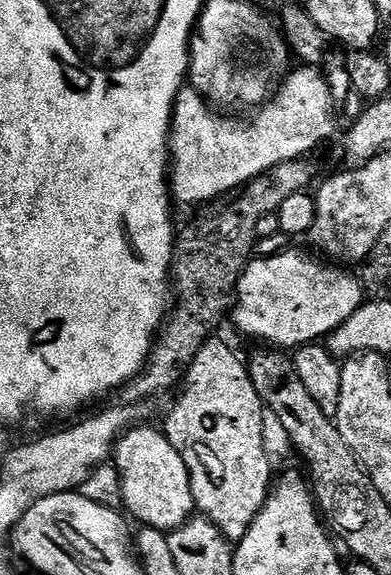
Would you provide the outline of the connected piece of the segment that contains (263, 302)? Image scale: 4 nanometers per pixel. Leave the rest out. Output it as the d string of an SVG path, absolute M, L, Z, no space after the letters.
M283 251L280 255L269 256L268 259L252 258L243 268L233 290L236 329L251 339L260 339L263 342L260 344L270 345L275 349L294 349L322 340L336 331L349 317L353 317L353 313L357 313L357 309L365 302L364 284L347 272L350 270L315 259L310 259L299 251Z

